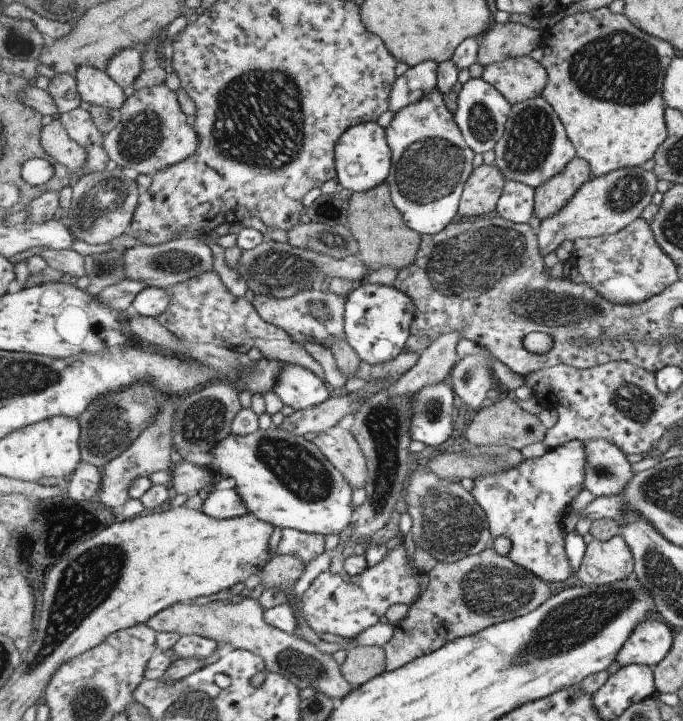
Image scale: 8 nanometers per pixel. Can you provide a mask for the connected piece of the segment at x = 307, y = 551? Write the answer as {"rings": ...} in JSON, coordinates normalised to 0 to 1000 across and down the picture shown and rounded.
{"rings":[[[411,734],[408,767],[444,775],[448,782],[476,764],[476,742],[441,738],[432,734]]]}

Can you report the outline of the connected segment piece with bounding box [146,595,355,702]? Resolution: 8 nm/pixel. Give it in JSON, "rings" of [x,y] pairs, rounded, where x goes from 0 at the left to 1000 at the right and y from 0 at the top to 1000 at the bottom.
{"rings":[[[344,825],[338,831],[313,832],[302,838],[259,836],[228,852],[214,864],[231,878],[259,878],[265,883],[291,881],[322,893],[334,892],[344,900],[359,899],[370,907],[382,908],[389,915],[394,931],[416,933],[425,945],[441,954],[466,951],[463,960],[477,963],[493,974],[520,956],[502,938],[501,922],[493,921],[486,908],[471,906],[444,882],[435,885],[429,878],[397,868],[388,860],[388,847],[379,829]]]}

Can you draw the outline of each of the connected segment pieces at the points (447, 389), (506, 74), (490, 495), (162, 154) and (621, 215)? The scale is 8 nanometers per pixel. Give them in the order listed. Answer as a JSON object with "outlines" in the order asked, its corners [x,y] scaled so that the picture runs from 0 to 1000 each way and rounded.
{"outlines":[[[[659,530],[628,534],[606,546],[603,610],[643,619],[663,605],[672,556]]],[[[775,76],[709,92],[706,107],[726,118],[751,146],[794,132],[804,114],[801,97]]],[[[836,609],[820,620],[804,623],[791,634],[766,637],[763,644],[732,656],[700,657],[691,677],[697,695],[709,705],[720,749],[741,743],[748,752],[747,764],[741,770],[766,788],[773,788],[795,804],[804,807],[827,807],[843,792],[827,766],[827,743],[824,724],[837,712],[836,696],[858,677],[858,655],[861,653],[861,630],[858,616],[848,609]]],[[[243,115],[199,126],[186,136],[176,154],[176,168],[152,189],[154,208],[173,230],[224,244],[227,239],[268,226],[287,214],[293,202],[288,182],[277,175],[258,128]]],[[[940,230],[906,234],[881,245],[868,244],[820,295],[798,304],[786,316],[788,327],[792,327],[791,341],[798,341],[798,354],[810,350],[814,341],[818,344],[827,333],[839,337],[845,331],[896,326],[918,316],[939,302],[941,291],[956,280],[963,248],[958,237],[949,239]]]]}

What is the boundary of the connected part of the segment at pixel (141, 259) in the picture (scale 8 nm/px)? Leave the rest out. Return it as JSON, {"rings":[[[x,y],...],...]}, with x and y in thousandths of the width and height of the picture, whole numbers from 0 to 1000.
{"rings":[[[268,330],[237,340],[202,337],[184,345],[182,365],[183,387],[206,390],[215,398],[246,401],[255,394],[277,388],[300,376],[310,376],[315,372],[315,355],[303,336],[288,330]]]}

